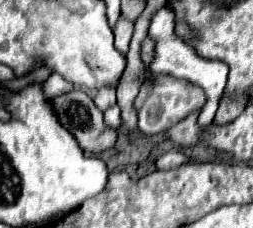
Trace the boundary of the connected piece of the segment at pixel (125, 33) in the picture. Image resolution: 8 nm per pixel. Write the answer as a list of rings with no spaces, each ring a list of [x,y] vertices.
[[[122,17],[119,18],[115,25],[114,44],[122,53],[126,53],[129,49],[130,40],[133,35],[134,24]]]

